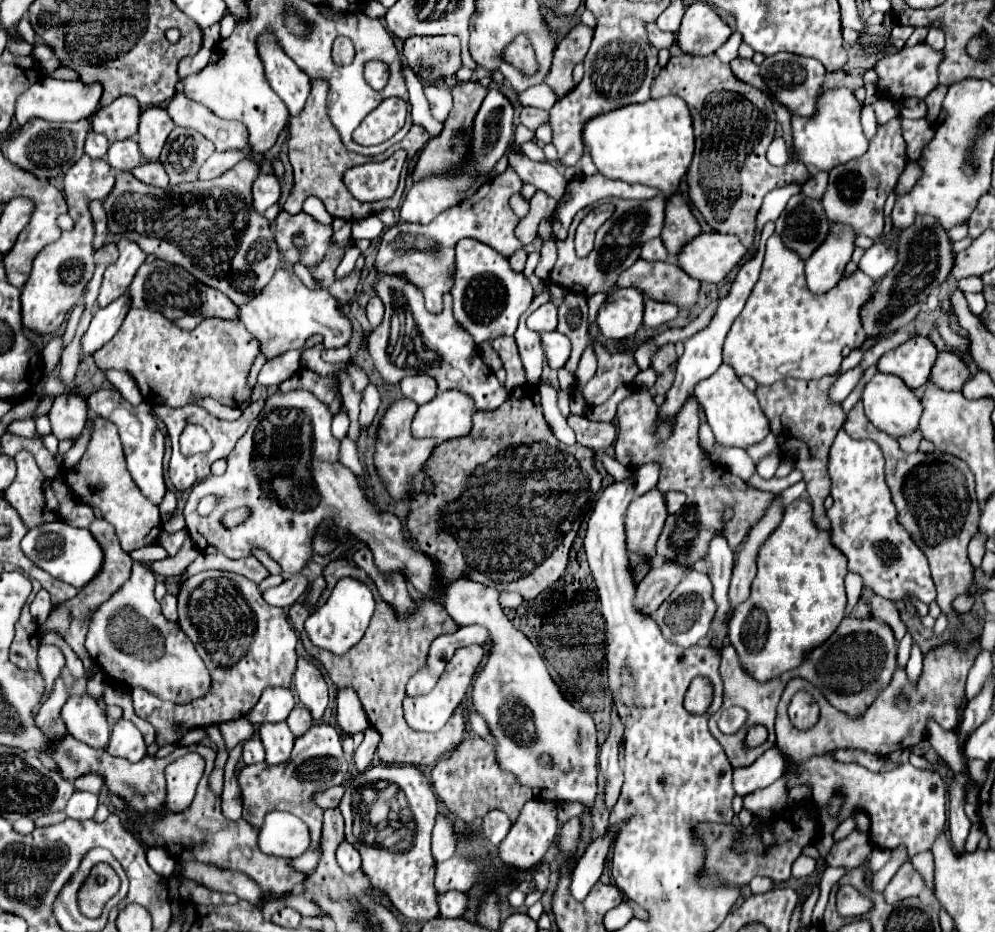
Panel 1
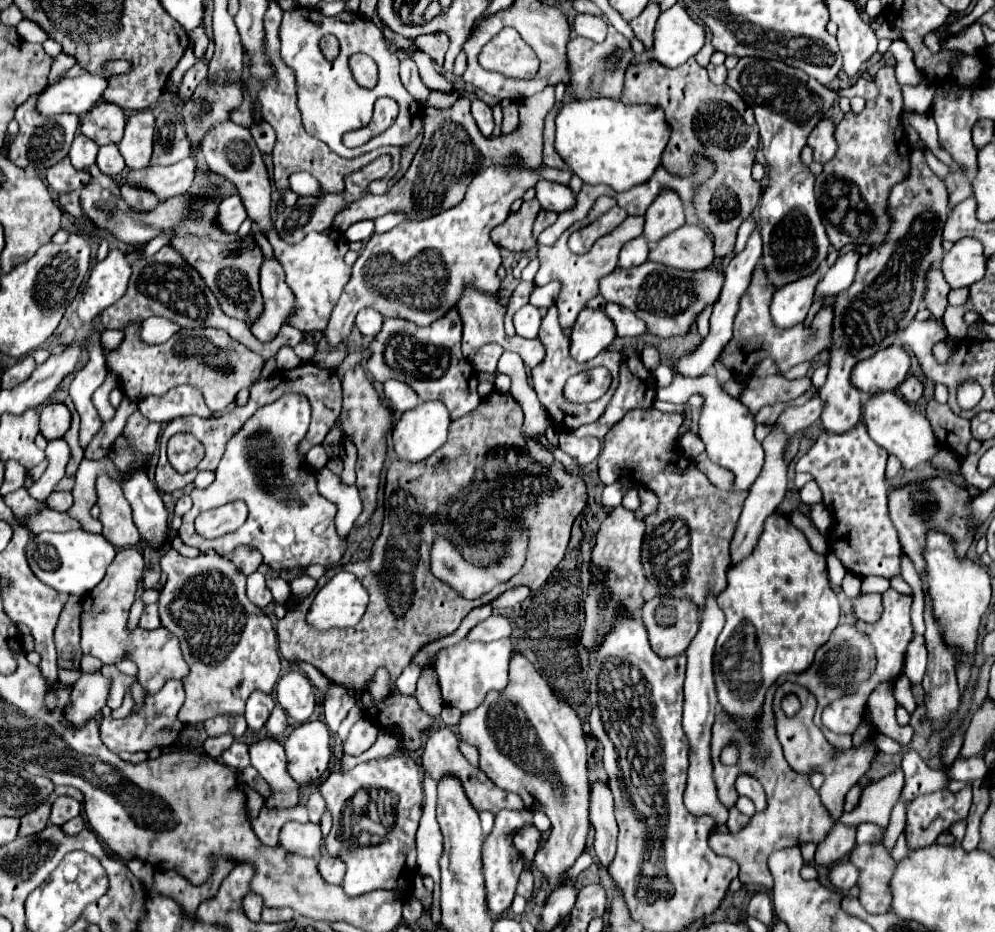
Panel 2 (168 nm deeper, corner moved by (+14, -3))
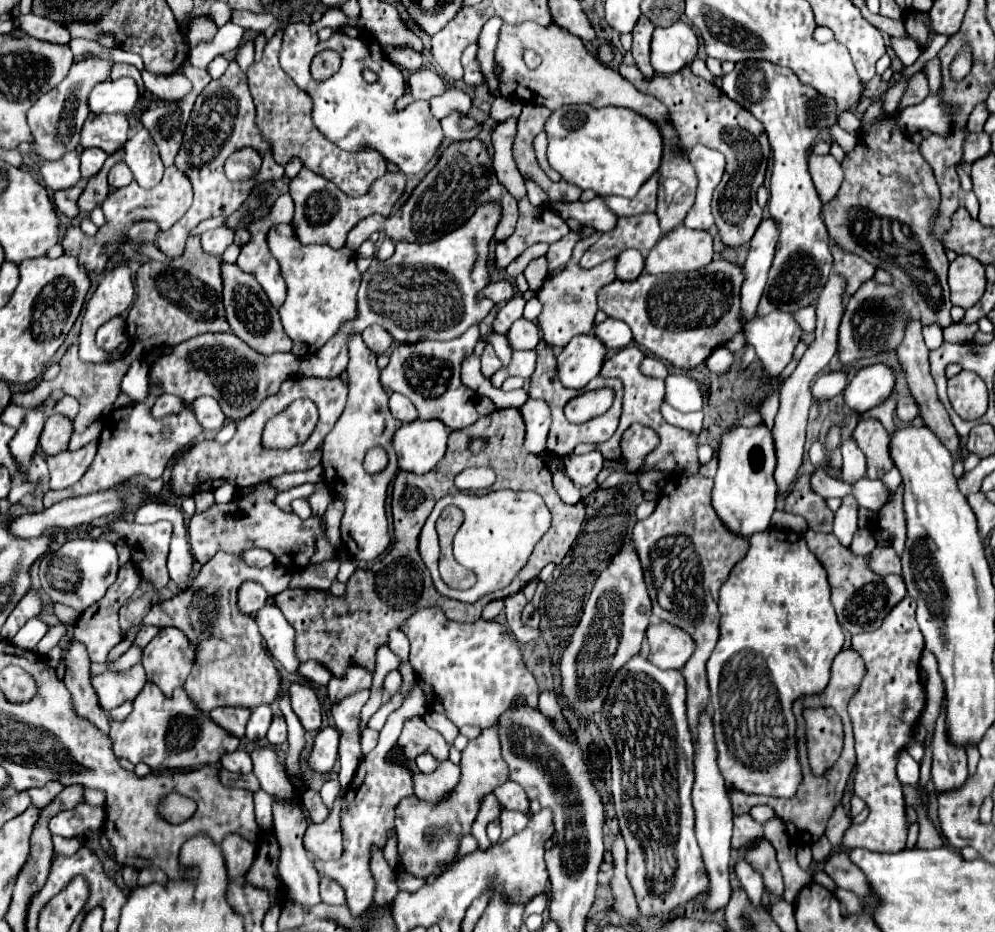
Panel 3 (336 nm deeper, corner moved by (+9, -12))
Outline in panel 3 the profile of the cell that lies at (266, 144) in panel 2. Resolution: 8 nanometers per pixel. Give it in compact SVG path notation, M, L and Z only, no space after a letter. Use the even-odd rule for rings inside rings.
M231 60L227 72L219 80L211 80L209 86L203 88L203 92L197 96L197 102L193 106L191 118L185 128L185 138L183 138L181 150L177 152L177 158L175 158L175 166L181 172L185 172L187 178L191 180L195 198L193 198L193 206L189 208L189 212L173 228L169 228L157 236L159 250L173 258L179 258L183 254L187 236L199 222L213 218L213 216L233 214L245 202L245 198L251 194L251 190L257 184L275 182L285 176L285 168L273 160L271 146L265 142L259 128L255 126L255 106L253 106L253 98L249 94L247 76L245 76L245 72L241 72L241 68L237 66L235 60ZM247 146L259 152L259 156L263 160L261 170L245 182L227 180L225 172L223 172L225 160L233 152L247 148Z

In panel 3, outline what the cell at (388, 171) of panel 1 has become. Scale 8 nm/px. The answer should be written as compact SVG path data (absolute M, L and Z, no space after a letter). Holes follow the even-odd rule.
M301 168L299 176L295 176L295 180L291 180L289 186L289 194L295 202L293 228L303 244L329 244L331 248L343 248L349 230L357 222L361 222L371 214L391 216L403 192L405 192L405 174L401 172L387 172L383 178L377 178L377 182L373 182L369 194L351 198L341 190L337 190L337 186L327 178L321 178L309 168Z

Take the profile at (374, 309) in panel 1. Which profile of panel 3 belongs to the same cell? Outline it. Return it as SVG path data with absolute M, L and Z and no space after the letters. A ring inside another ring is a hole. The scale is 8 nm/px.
M369 326L369 328L365 328L363 330L363 340L365 340L367 348L373 354L377 354L377 356L385 354L391 348L391 344L393 344L391 334L387 334L387 330L381 328L381 326Z

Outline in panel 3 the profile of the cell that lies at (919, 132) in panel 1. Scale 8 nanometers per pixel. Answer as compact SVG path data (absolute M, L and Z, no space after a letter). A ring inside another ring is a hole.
M969 192L969 194L963 194L963 196L961 196L961 204L963 204L963 206L969 210L971 218L973 218L973 220L977 220L979 213L979 202L977 202L975 194L973 194L973 192Z

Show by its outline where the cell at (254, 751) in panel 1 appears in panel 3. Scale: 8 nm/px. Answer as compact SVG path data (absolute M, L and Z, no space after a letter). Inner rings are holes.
M235 750L235 752L229 752L229 754L223 754L219 764L229 770L229 772L239 772L239 774L249 774L251 772L251 758L245 750Z

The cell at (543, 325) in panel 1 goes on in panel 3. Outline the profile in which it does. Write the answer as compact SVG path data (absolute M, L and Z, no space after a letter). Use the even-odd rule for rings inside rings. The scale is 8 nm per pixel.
M519 318L505 334L511 350L533 350L539 344L539 328L535 322Z

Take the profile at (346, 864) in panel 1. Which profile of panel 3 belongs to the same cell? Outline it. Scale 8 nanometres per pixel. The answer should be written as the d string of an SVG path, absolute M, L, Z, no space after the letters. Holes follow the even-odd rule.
M321 878L321 900L329 906L343 906L345 904L345 892L331 878Z

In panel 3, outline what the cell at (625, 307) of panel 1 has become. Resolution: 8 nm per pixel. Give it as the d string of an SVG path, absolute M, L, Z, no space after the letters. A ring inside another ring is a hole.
M593 334L575 336L557 354L557 376L567 388L581 390L593 380L603 366L605 346Z

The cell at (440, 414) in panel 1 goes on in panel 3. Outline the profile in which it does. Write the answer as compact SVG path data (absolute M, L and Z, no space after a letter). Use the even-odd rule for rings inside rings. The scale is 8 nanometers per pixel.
M415 420L403 424L393 438L399 470L413 474L425 474L433 470L445 454L447 436L449 432L439 420Z

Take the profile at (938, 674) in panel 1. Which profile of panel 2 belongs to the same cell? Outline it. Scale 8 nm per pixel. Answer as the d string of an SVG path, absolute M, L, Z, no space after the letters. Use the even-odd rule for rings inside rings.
M782 683L778 689L776 689L776 695L774 695L774 721L776 721L776 735L778 735L778 741L782 745L782 751L784 751L784 757L788 761L788 765L798 771L798 773L810 773L814 769L818 769L826 781L824 785L820 787L820 799L822 799L822 805L830 811L832 819L838 819L842 815L842 803L844 803L844 797L848 793L848 789L852 785L858 783L860 777L864 777L872 765L872 761L876 759L878 755L878 743L876 739L866 739L860 743L860 747L850 747L846 751L840 751L836 749L834 745L829 744L828 739L824 737L824 733L814 725L814 711L816 711L816 699L814 695L798 685L798 683ZM786 693L796 693L802 701L802 709L796 717L784 717L782 711L780 711L780 699L786 695Z

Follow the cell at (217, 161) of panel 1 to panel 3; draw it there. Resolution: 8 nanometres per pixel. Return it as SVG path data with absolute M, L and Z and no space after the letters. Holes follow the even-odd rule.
M169 166L169 168L165 168L163 180L151 190L141 188L137 182L131 182L125 188L113 190L101 206L103 214L105 214L105 220L107 220L105 226L101 226L95 236L83 236L77 226L69 226L63 240L61 240L63 252L67 256L77 258L79 266L85 268L89 280L93 282L93 272L101 274L105 270L109 258L119 252L121 244L127 238L127 230L129 230L131 222L151 220L159 226L159 230L169 230L189 210L191 200L193 200L193 192L191 192L191 186L189 186L189 178L183 172L179 172L175 166Z

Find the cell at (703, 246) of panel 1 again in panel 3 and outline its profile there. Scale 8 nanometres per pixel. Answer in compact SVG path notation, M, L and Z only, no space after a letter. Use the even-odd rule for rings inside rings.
M677 226L661 236L661 242L649 250L643 272L691 272L707 266L713 260L713 238L707 230L691 230Z

